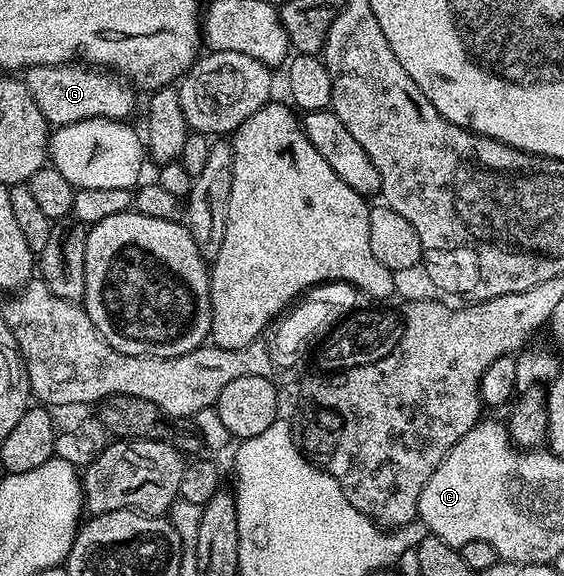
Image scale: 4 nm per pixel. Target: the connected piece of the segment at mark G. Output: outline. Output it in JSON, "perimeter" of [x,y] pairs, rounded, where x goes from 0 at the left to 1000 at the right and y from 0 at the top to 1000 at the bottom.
{"perimeter":[[[71,113],[48,116],[43,142],[57,175],[64,175],[71,196],[78,196],[83,214],[112,220],[151,207],[229,208],[238,193],[239,153],[225,139],[186,120],[161,120],[152,113]]]}

